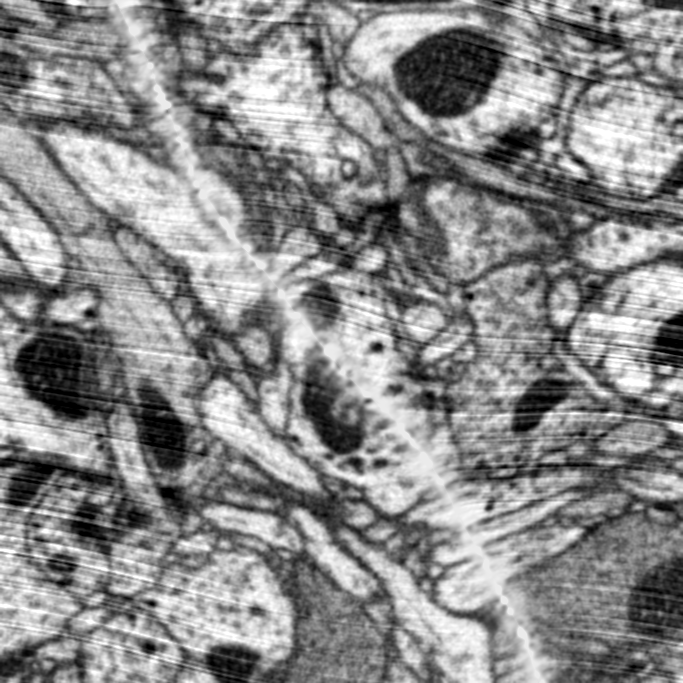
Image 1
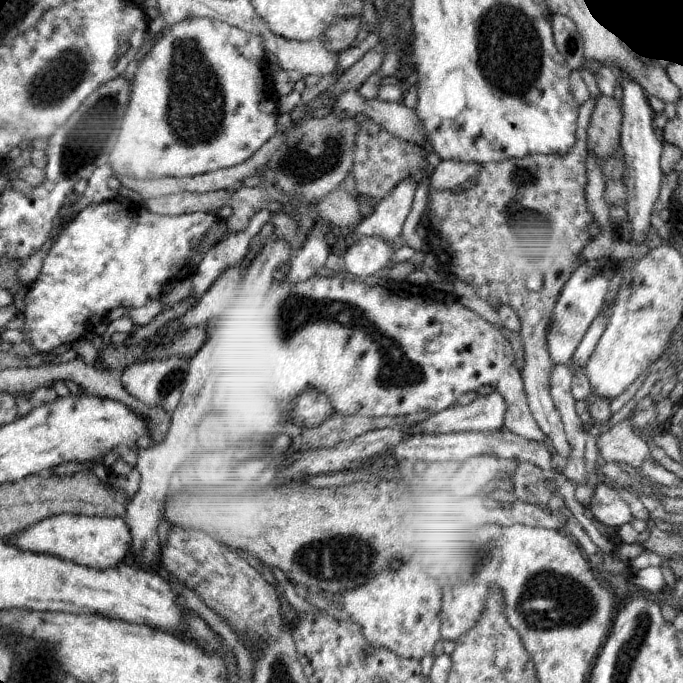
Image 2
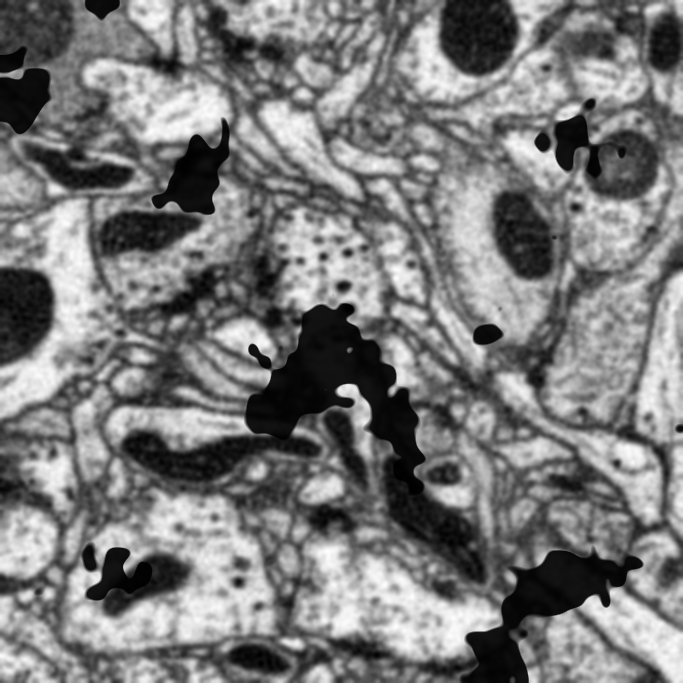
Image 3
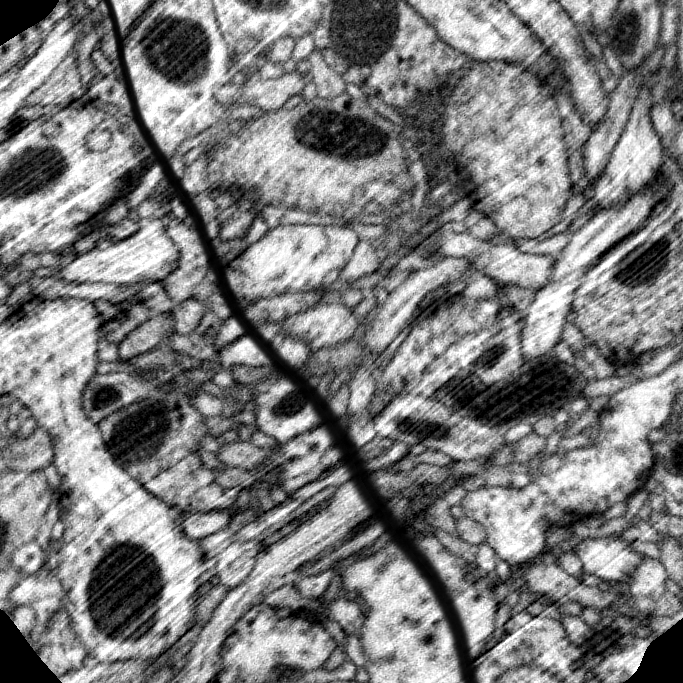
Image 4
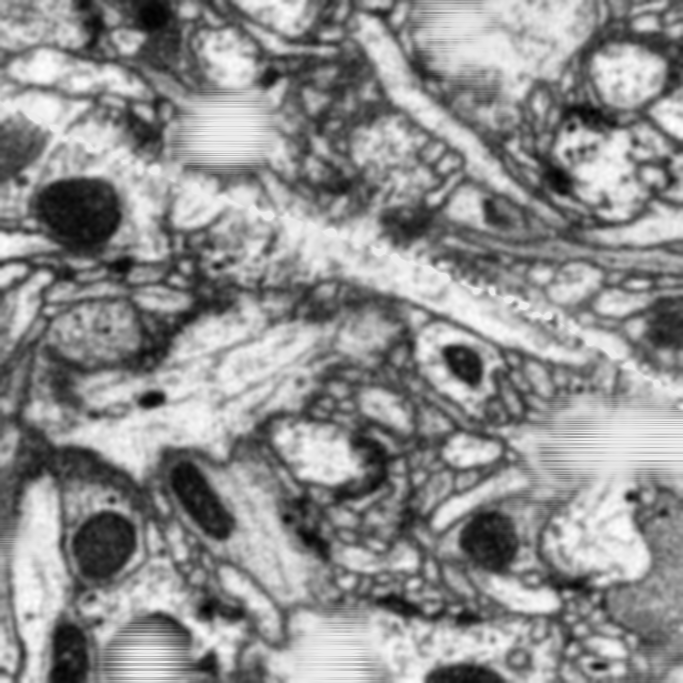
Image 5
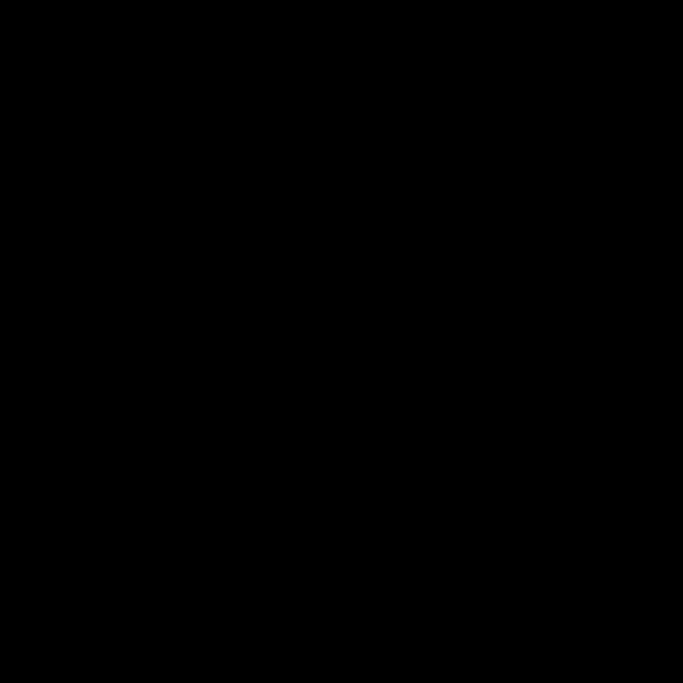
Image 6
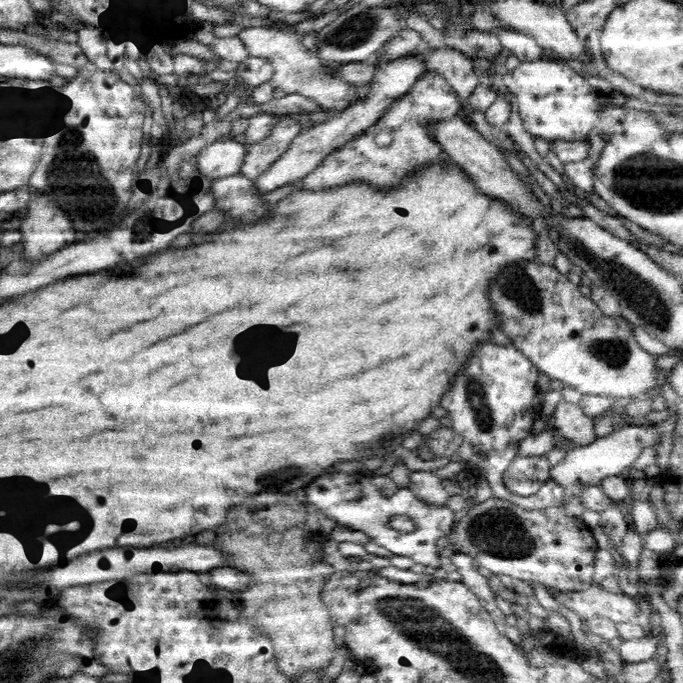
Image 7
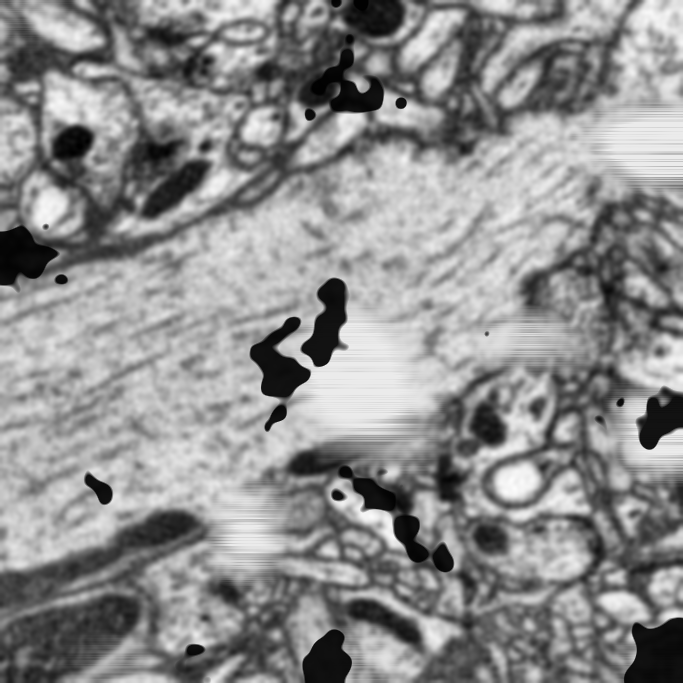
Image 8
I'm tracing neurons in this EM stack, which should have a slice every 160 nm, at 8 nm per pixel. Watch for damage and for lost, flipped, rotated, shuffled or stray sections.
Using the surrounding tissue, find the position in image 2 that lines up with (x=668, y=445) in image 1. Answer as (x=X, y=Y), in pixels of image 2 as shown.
(x=615, y=125)

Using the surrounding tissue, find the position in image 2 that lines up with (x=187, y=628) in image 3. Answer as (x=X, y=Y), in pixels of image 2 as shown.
(x=141, y=93)

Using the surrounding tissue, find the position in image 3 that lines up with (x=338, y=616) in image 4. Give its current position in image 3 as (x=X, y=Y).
(x=103, y=511)

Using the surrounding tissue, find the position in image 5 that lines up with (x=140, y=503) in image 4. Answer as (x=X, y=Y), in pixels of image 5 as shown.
(x=612, y=382)

